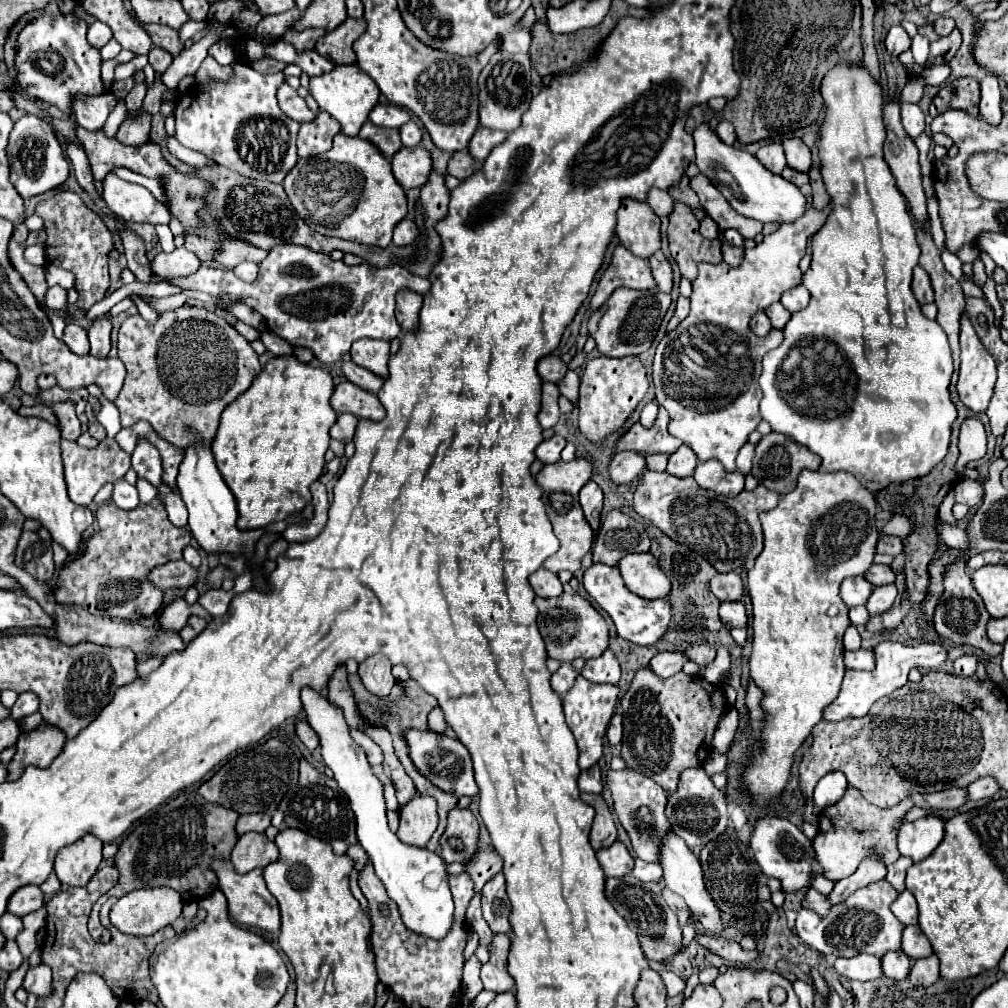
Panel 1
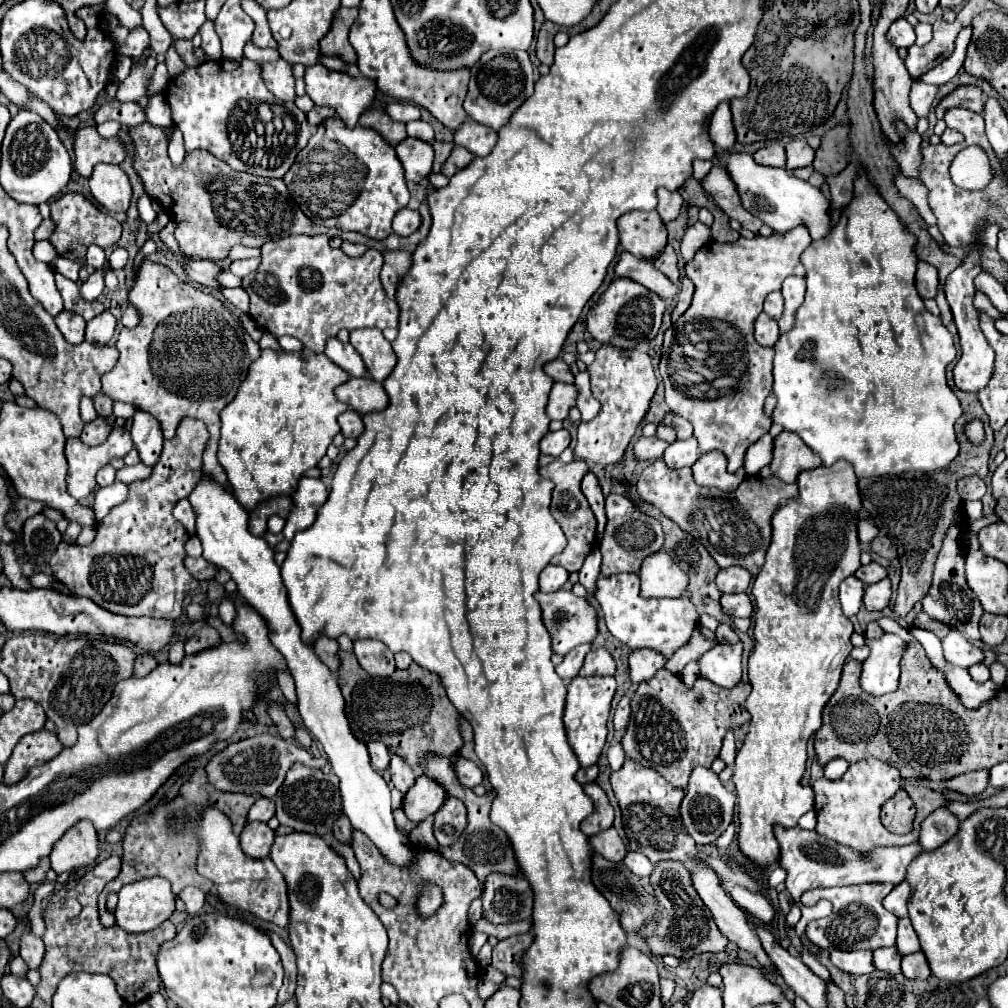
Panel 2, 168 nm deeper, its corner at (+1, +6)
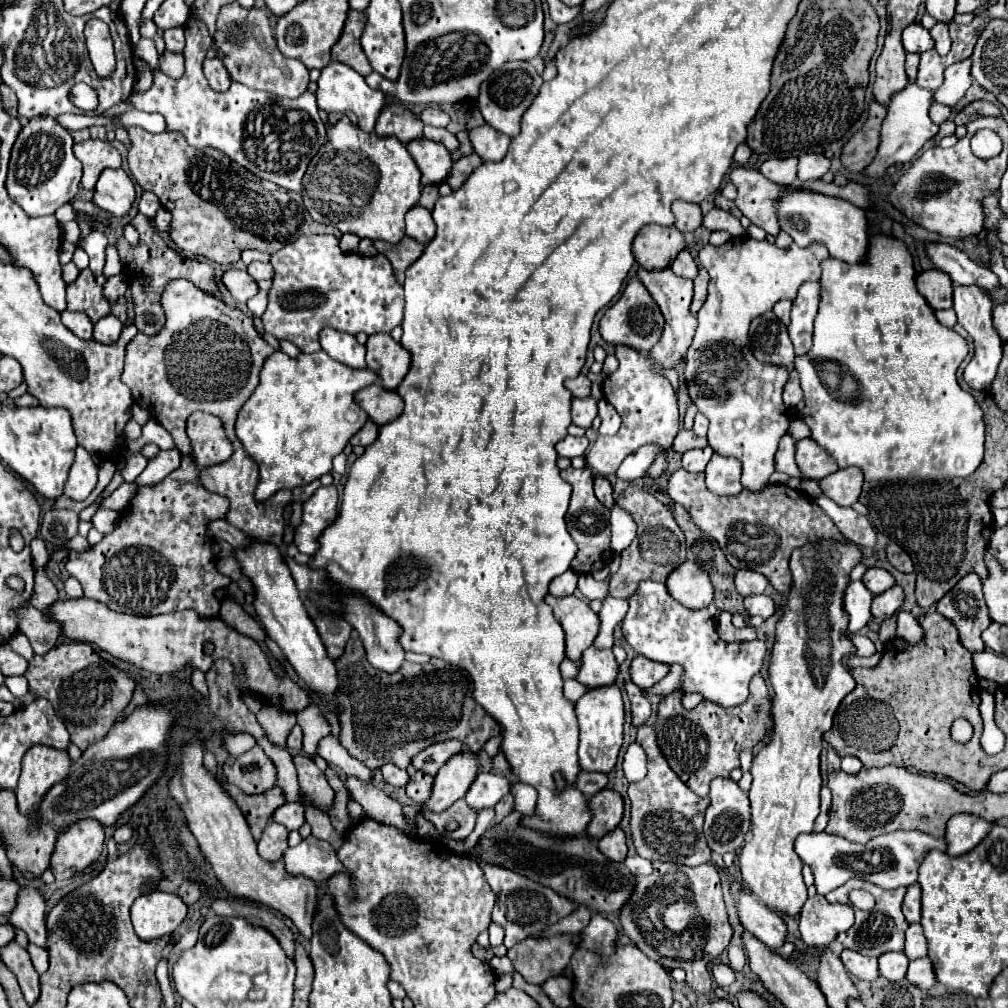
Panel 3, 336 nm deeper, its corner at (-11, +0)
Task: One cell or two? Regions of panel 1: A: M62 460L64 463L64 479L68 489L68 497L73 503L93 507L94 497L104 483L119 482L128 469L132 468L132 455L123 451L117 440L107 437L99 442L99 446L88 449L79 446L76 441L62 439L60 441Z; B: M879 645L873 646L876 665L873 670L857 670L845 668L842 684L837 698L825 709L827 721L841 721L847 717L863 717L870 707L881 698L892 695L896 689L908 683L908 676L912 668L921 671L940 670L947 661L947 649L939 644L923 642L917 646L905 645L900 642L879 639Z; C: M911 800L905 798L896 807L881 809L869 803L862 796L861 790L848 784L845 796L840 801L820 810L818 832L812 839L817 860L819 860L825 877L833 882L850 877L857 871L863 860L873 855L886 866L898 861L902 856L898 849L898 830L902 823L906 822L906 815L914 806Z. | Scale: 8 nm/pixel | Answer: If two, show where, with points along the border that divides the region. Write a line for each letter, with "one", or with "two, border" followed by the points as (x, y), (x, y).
A: one
B: one
C: one

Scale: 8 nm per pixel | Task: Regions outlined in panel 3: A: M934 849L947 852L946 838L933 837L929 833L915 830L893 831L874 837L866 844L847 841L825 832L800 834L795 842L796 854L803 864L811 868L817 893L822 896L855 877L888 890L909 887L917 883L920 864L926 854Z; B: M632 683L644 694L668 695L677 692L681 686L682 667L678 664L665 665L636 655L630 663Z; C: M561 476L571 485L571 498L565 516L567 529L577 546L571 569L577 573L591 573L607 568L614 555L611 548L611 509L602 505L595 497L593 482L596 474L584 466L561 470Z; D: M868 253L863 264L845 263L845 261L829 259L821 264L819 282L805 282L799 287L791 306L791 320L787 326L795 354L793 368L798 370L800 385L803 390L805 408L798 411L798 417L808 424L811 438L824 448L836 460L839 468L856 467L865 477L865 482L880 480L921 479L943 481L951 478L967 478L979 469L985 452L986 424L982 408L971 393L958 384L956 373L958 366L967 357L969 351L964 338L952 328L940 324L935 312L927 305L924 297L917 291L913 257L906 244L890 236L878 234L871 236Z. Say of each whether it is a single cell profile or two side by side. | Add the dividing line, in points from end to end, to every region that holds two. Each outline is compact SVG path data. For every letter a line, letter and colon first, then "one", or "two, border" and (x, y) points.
A: one
B: two, border (670, 665), (660, 680), (643, 690)
C: one
D: two, border (819, 281), (820, 300), (813, 321), (811, 348), (805, 355), (797, 356)

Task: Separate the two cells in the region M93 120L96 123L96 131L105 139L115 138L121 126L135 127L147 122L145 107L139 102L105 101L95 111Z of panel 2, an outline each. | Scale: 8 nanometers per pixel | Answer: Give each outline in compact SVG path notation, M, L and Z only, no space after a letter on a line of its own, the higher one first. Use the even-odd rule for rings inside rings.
M105 101L100 108L95 111L93 120L98 126L105 121L114 120L126 127L135 127L147 122L145 107L139 102Z
M114 120L105 121L105 123L101 123L100 125L96 126L99 135L104 137L105 139L108 138L115 138L117 133L119 132L122 125Z

